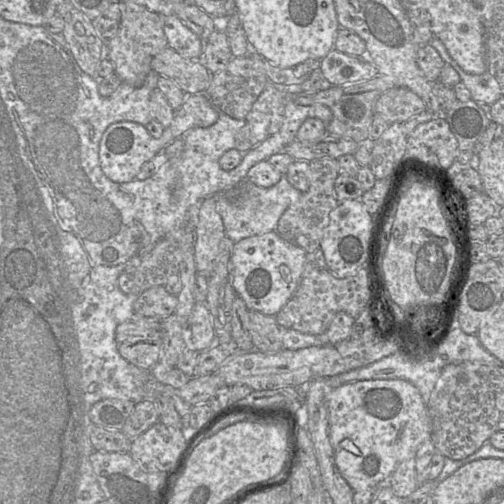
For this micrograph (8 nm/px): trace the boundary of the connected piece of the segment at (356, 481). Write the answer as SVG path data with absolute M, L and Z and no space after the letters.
M387 379L387 380L359 380L348 383L343 383L333 387L328 395L328 435L330 443L334 452L335 464L353 491L365 490L376 484L384 484L388 486L388 479L396 466L408 459L414 458L419 446L426 440L430 439L431 435L431 418L429 416L427 407L422 400L418 389L411 383L401 379Z

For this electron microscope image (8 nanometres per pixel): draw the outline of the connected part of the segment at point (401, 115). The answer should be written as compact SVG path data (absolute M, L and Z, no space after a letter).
M406 87L387 90L378 97L374 105L374 113L389 124L404 123L426 110L423 100Z

